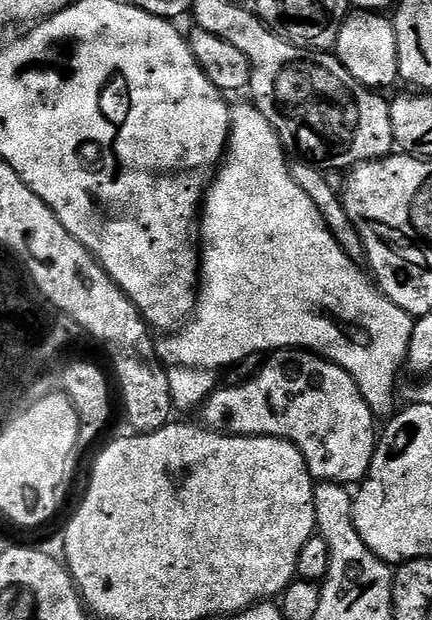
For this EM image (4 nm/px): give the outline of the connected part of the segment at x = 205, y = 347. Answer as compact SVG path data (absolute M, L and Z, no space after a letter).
M236 104L232 108L231 139L211 184L205 190L201 206L201 284L197 289L194 314L182 328L164 336L167 338L163 342L160 340L157 345L159 359L167 371L169 391L175 401L175 409L181 411L181 409L193 408L192 410L194 410L196 407L202 406L203 402L215 392L220 384L219 372L222 369L224 371L230 370L232 367L241 364L246 357L259 354L267 355L272 351L302 349L308 353L317 353L326 361L331 361L334 365L343 368L355 380L361 395L365 395L365 403L369 403L372 411L380 418L390 418L396 408L395 397L391 392L395 389L395 380L398 379L399 372L404 372L409 341L413 335L416 318L405 311L401 311L401 307L397 307L397 303L389 300L378 284L366 272L363 274L359 270L360 262L356 258L350 257L343 250L341 243L329 231L321 211L317 211L313 199L309 199L309 195L305 195L305 191L301 191L301 187L297 187L297 183L291 174L291 165L289 160L287 161L288 150L285 148L283 140L279 138L277 131L269 123L269 119L265 119L265 115L261 115L261 111L256 109L254 104L246 104L239 106Z

